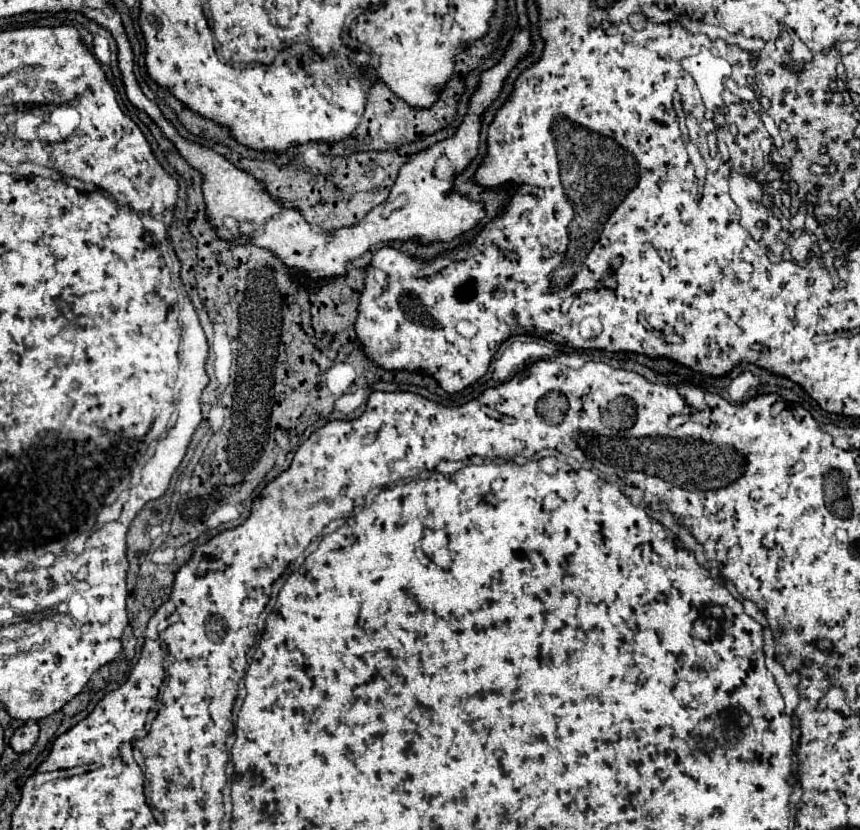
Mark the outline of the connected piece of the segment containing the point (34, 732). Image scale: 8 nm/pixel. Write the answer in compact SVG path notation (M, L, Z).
M29 721L29 723L25 723L23 727L19 727L13 733L11 747L13 747L15 753L25 753L25 751L29 751L35 745L37 737L39 737L39 725L35 721Z

